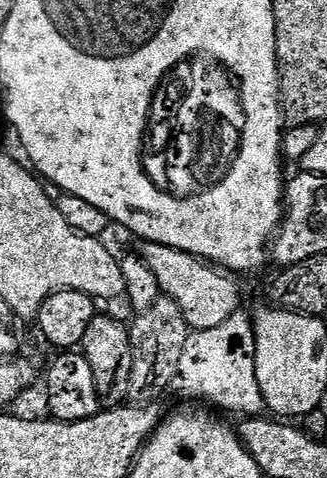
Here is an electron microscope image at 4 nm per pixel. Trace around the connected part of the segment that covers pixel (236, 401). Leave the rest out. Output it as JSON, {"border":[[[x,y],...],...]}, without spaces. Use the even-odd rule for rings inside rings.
{"border":[[[240,312],[229,316],[229,320],[225,320],[225,324],[217,324],[217,328],[188,333],[177,382],[191,393],[209,398],[223,410],[232,410],[238,416],[259,416],[265,407],[261,384],[257,384],[255,327],[245,314]]]}

